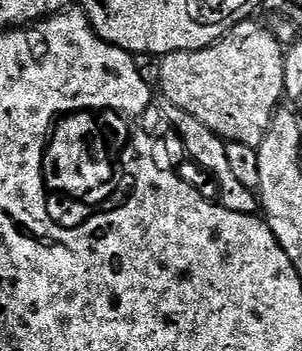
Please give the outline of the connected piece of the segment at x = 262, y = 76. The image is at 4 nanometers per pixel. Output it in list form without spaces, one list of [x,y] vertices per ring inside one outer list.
[[[250,18],[244,20],[242,24],[236,24],[234,28],[229,31],[229,35],[209,48],[200,48],[194,52],[172,52],[166,56],[161,57],[161,83],[159,85],[159,92],[166,97],[164,98],[168,103],[179,106],[179,110],[187,110],[187,114],[191,114],[191,118],[199,118],[199,122],[203,122],[203,126],[207,126],[214,134],[220,136],[226,142],[234,144],[242,144],[243,146],[251,146],[258,148],[263,142],[263,138],[267,134],[267,130],[273,121],[273,115],[276,114],[279,105],[282,103],[285,96],[285,87],[283,86],[283,62],[285,61],[286,49],[282,47],[281,43],[276,40],[270,29],[263,23],[256,24],[256,19]]]

